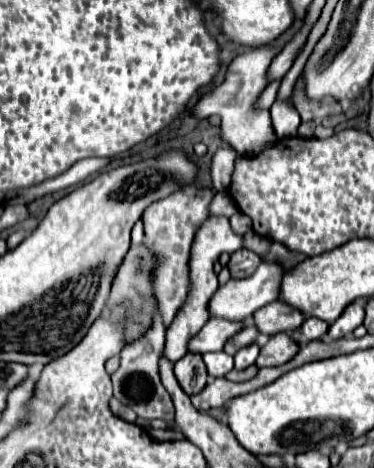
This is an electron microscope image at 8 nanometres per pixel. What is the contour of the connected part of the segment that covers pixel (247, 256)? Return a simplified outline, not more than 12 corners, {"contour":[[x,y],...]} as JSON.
{"contour":[[241,248],[229,260],[231,278],[249,278],[261,258]]}

